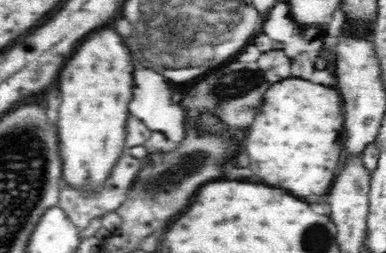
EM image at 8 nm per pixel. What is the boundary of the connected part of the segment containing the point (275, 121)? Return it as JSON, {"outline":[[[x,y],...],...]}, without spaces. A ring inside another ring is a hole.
{"outline":[[[288,78],[274,84],[266,92],[246,140],[246,154],[254,174],[262,182],[280,186],[300,198],[327,195],[340,168],[344,142],[340,98],[336,90],[302,78]]]}

